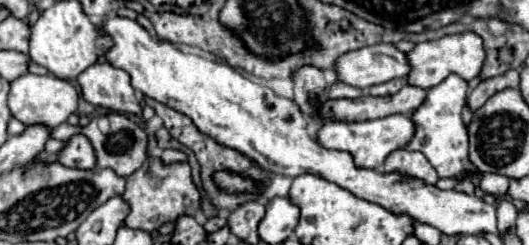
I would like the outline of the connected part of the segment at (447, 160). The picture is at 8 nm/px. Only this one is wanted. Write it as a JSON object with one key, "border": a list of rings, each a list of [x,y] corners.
{"border":[[[450,75],[440,85],[428,89],[426,101],[412,115],[412,121],[416,123],[416,135],[410,141],[408,151],[424,153],[440,177],[462,177],[466,169],[476,171],[468,159],[468,133],[460,117],[466,103],[466,93],[468,83],[458,75]]]}

